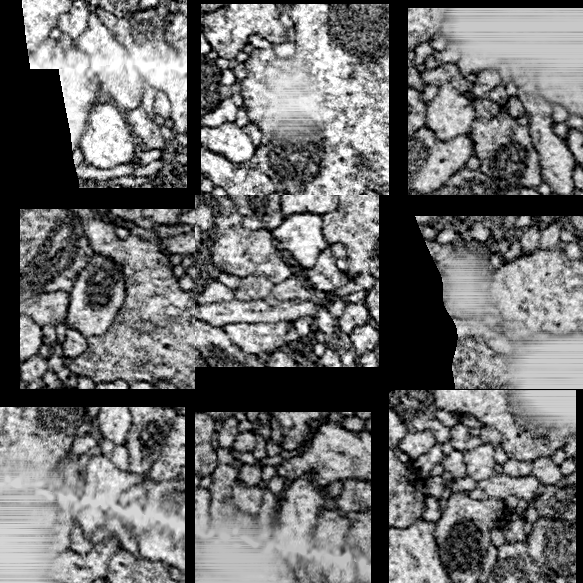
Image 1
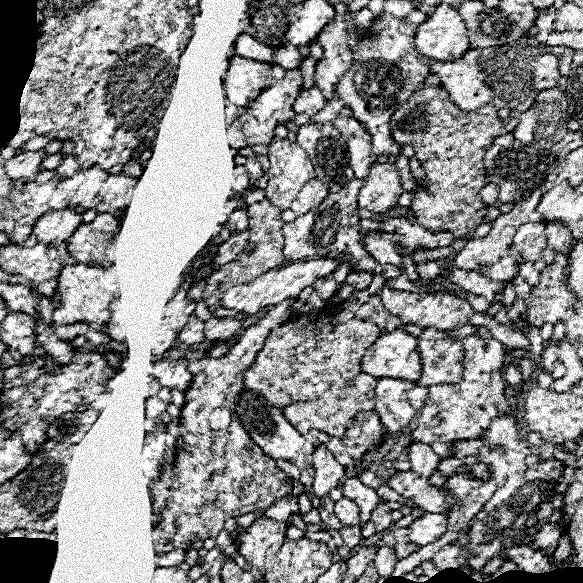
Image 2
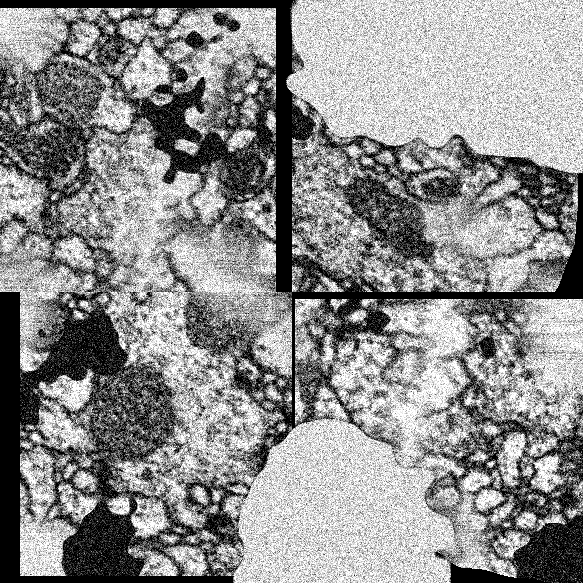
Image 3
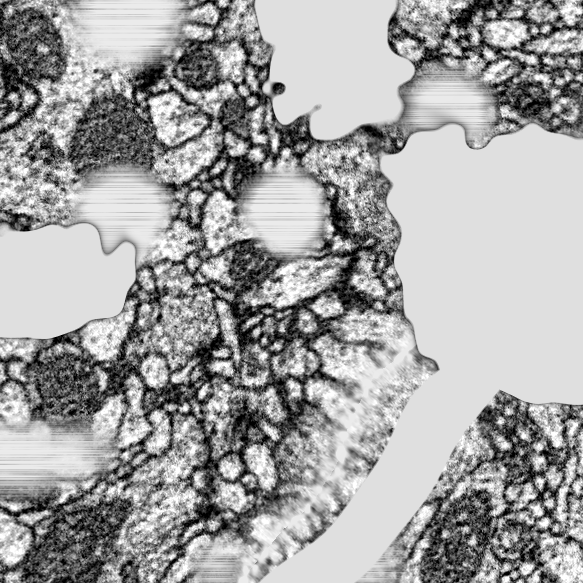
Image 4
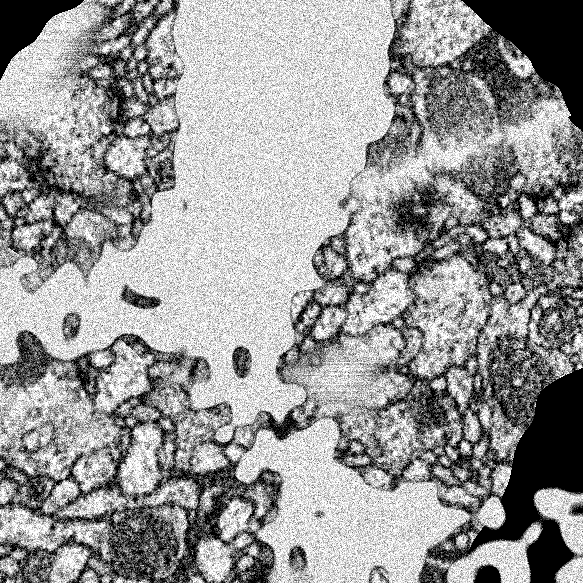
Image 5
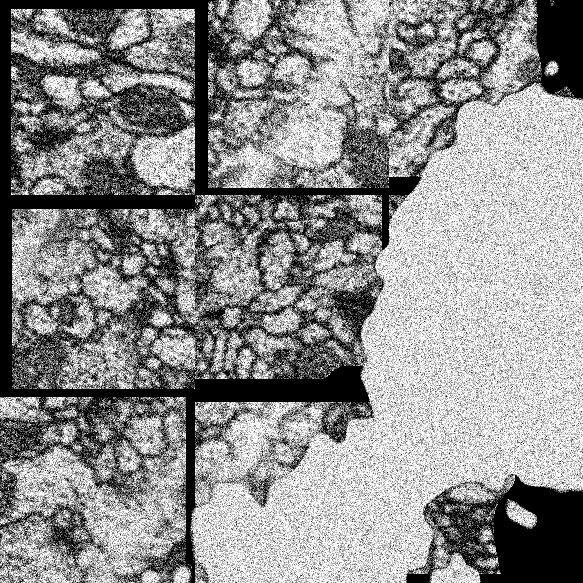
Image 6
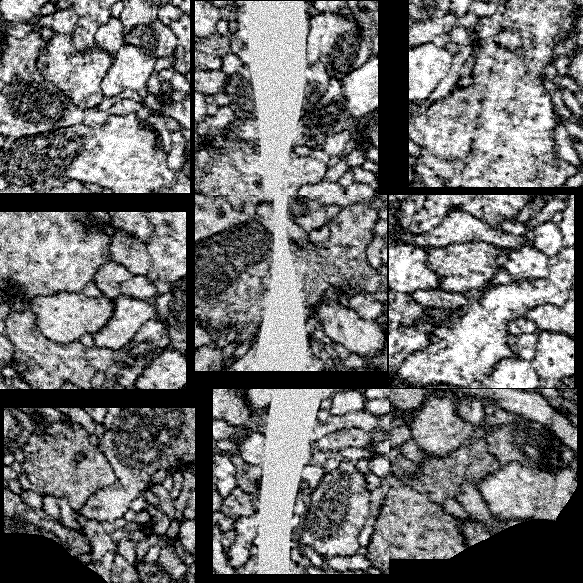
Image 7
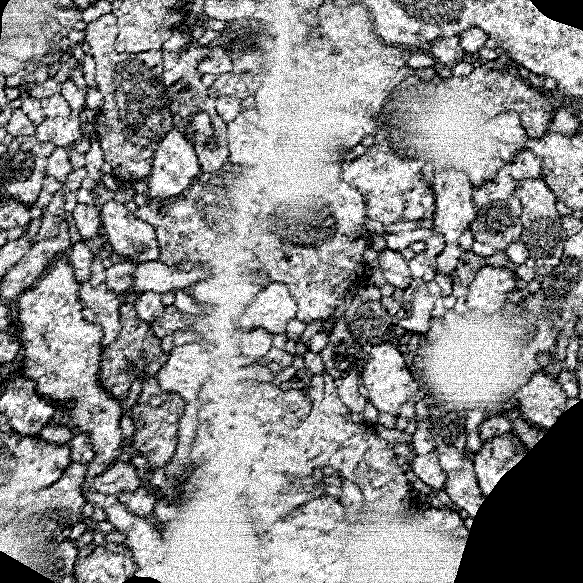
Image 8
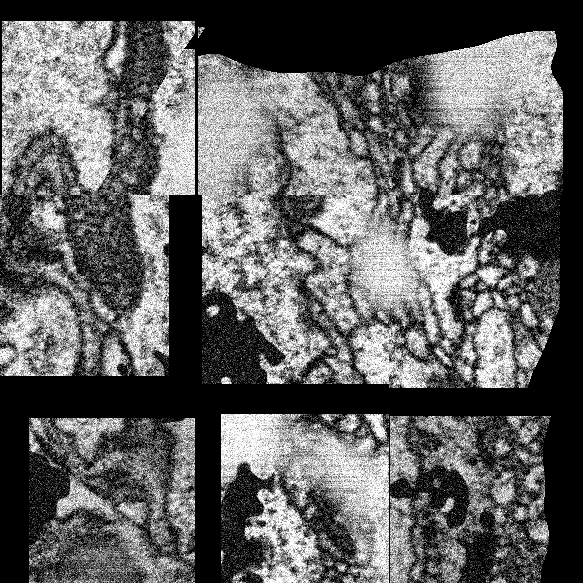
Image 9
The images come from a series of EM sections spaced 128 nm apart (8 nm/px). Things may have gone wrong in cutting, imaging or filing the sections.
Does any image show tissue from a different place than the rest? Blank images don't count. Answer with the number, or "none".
9

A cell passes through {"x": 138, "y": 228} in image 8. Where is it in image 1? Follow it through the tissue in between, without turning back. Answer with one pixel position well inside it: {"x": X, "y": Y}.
{"x": 26, "y": 338}

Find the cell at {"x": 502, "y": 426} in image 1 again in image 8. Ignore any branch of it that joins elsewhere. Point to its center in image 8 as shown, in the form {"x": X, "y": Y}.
{"x": 574, "y": 168}

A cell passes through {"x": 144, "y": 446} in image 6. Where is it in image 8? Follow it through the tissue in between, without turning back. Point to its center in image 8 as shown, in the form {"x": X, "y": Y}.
{"x": 397, "y": 275}

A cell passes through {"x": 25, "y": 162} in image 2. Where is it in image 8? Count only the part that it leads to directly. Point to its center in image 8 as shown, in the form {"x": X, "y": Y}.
{"x": 140, "y": 503}

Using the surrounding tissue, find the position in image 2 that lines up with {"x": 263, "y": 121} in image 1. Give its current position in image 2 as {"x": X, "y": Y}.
{"x": 174, "y": 56}

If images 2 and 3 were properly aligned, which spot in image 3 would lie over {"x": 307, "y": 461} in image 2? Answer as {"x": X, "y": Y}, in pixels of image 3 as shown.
{"x": 529, "y": 455}

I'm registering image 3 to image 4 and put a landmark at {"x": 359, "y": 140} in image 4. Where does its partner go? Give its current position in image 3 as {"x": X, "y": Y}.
{"x": 132, "y": 135}

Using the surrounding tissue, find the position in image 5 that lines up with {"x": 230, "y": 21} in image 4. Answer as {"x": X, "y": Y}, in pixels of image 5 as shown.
{"x": 59, "y": 199}

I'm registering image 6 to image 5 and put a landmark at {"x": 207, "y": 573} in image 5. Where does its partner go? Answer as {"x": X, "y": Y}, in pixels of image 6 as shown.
{"x": 76, "y": 74}

